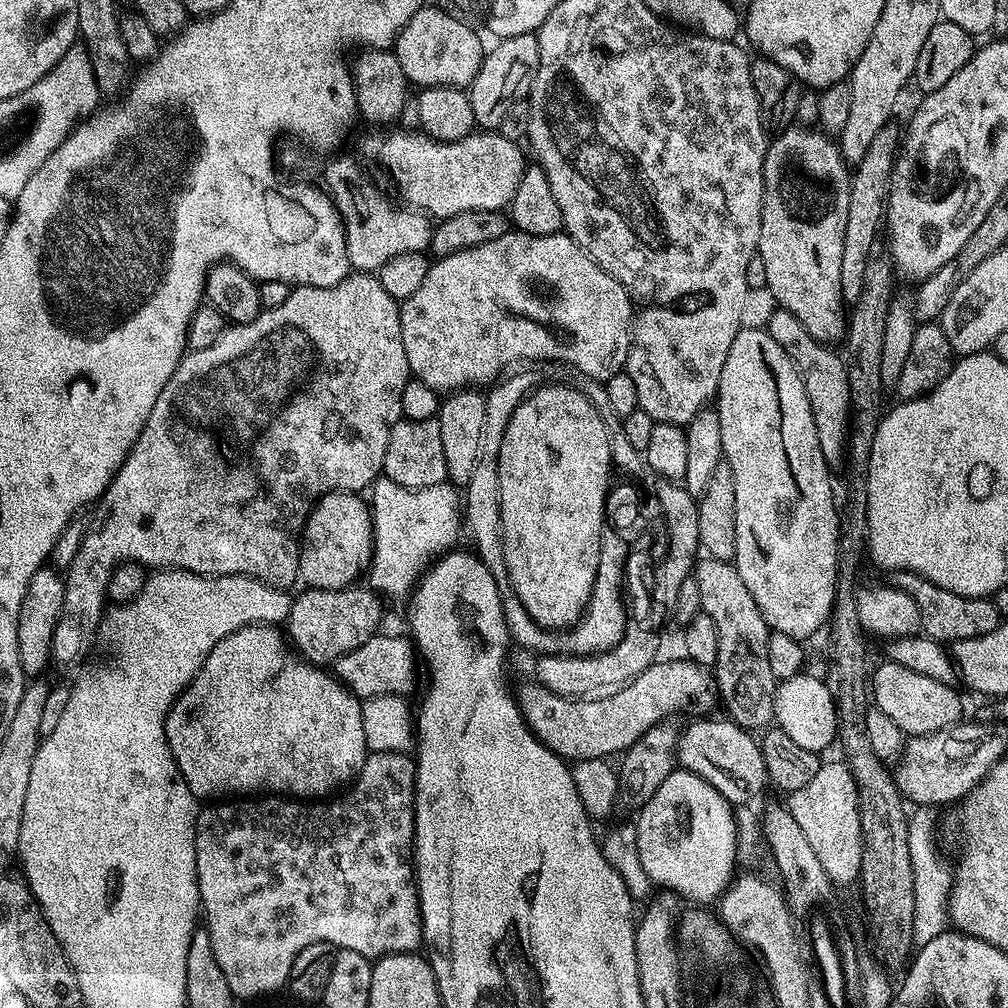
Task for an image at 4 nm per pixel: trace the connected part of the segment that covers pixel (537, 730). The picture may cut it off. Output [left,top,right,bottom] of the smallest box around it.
[514,658,718,762]

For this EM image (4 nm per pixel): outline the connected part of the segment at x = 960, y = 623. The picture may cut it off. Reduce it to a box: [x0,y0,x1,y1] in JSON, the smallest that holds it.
[890,572,1002,642]

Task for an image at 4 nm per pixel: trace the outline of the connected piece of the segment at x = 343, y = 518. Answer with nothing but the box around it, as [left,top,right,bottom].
[299,492,373,588]

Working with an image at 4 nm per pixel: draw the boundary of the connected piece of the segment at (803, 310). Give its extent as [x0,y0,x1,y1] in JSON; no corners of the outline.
[758,126,851,346]

